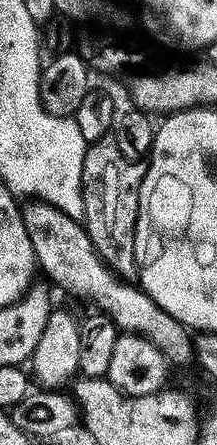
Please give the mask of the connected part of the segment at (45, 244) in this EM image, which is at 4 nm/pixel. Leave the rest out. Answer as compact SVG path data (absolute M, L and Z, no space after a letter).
M42 200L26 203L23 211L37 263L43 276L45 272L44 279L50 285L58 284L63 291L70 292L81 300L90 300L97 307L94 309L112 318L122 333L142 336L160 348L170 365L194 363L195 340L190 329L171 318L171 314L164 312L140 287L122 280L117 273L111 271L99 258L82 221L71 219Z

